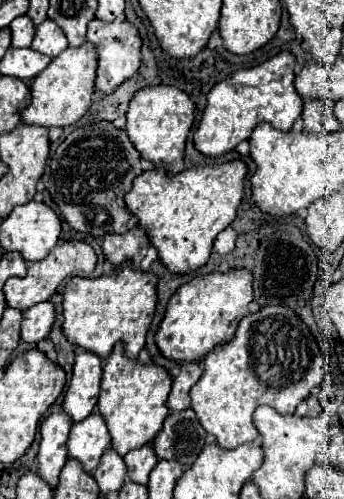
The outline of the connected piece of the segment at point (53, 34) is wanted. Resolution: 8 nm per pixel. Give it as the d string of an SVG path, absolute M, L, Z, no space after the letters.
M46 18L42 24L36 26L36 36L34 36L34 42L32 42L34 50L54 58L66 46L68 46L68 40L64 38L64 32L60 30L60 26L56 26L56 22Z

